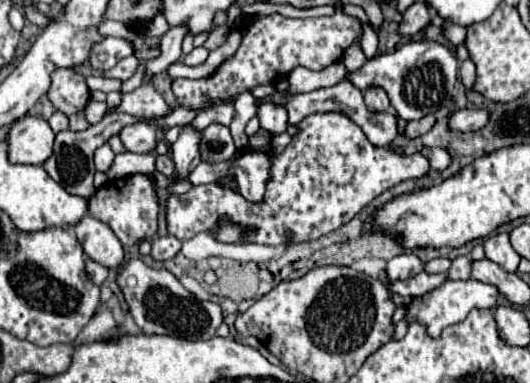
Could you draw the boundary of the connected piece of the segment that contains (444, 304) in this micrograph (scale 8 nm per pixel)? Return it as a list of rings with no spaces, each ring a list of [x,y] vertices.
[[[447,280],[443,286],[427,292],[425,296],[413,298],[413,302],[407,306],[407,320],[419,320],[427,326],[427,334],[437,338],[445,326],[461,322],[473,308],[493,308],[501,292],[497,286],[489,286],[485,282],[477,280]]]

